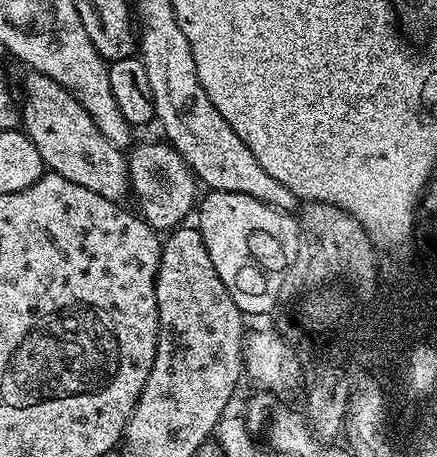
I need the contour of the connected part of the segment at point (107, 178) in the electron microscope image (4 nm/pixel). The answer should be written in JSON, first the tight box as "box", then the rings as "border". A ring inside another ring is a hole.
{"box":[21,74,129,199],"border":[[[25,74],[27,75],[23,78],[23,102],[21,98],[21,129],[29,140],[33,140],[44,167],[50,173],[65,176],[65,180],[73,180],[73,184],[81,184],[81,188],[89,188],[89,192],[97,192],[106,198],[118,199],[119,194],[126,195],[129,190],[129,175],[124,151],[115,147],[101,134],[89,112],[65,87],[43,74]]]}

